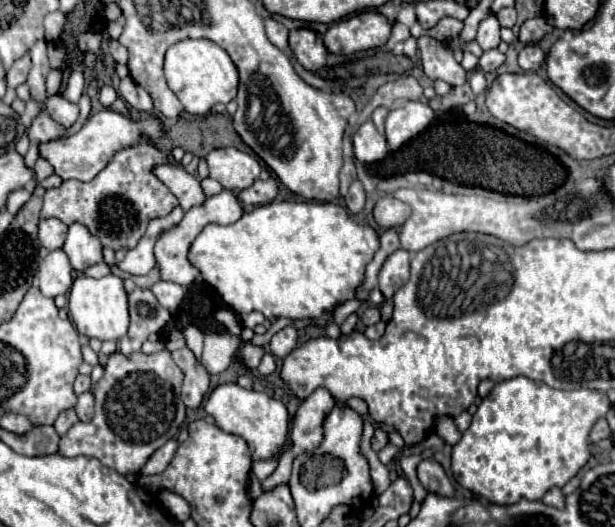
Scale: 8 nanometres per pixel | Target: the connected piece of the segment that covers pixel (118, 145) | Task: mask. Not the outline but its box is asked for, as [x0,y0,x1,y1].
[40,109,166,181]

